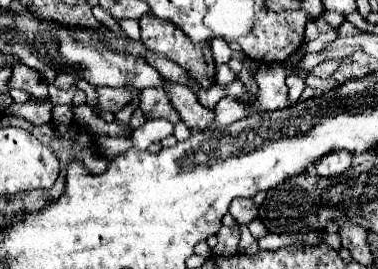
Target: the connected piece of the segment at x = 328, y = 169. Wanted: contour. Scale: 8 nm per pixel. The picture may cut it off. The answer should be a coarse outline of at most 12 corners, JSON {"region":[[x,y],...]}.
{"region":[[337,151],[315,163],[319,177],[343,175],[351,155]]}

